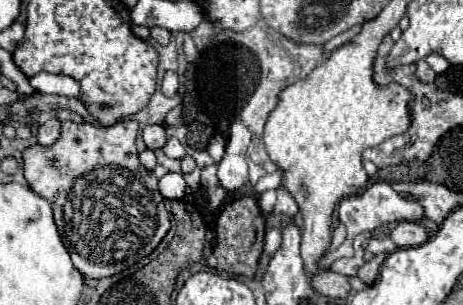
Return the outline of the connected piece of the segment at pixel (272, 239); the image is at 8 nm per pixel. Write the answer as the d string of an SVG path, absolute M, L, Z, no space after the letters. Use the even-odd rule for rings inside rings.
M272 228L272 230L268 230L268 232L266 232L266 240L264 240L264 252L272 256L272 254L278 250L278 246L280 246L280 230Z

